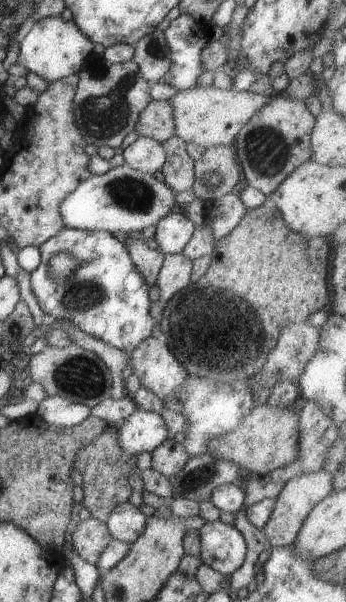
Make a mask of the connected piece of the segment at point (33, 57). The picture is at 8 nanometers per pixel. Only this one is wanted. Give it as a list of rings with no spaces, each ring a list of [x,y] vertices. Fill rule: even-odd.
[[[60,16],[37,20],[18,44],[17,62],[23,65],[27,73],[31,72],[48,83],[77,73],[81,67],[92,62],[93,44],[81,34],[72,20],[65,21]]]

